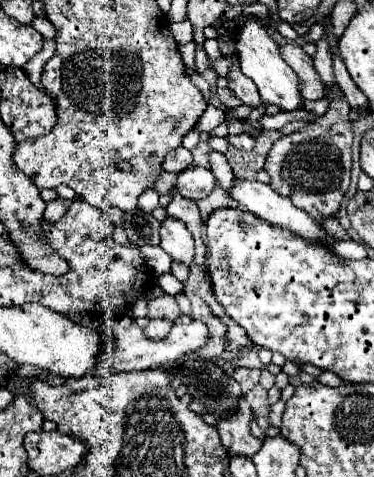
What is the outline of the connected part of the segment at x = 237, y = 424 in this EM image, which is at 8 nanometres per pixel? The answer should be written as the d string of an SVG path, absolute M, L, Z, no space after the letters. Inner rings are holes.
M243 397L239 401L237 409L229 417L223 417L223 421L219 419L217 431L223 441L223 447L227 449L227 453L231 457L235 457L235 455L253 457L259 451L261 439L255 439L251 435L249 423L251 423L251 407Z

